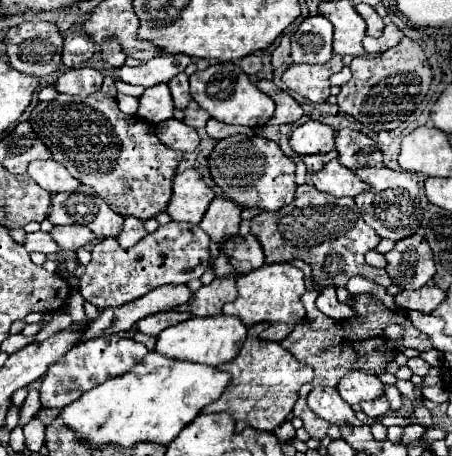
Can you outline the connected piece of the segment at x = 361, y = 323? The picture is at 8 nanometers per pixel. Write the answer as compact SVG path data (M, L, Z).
M358 294L358 296L354 296L354 298L356 298L356 304L354 304L352 308L354 308L356 316L350 320L350 322L354 324L352 328L346 326L346 328L332 328L332 330L326 330L326 332L324 332L324 330L318 330L318 332L316 332L316 330L306 328L306 322L302 322L302 324L298 324L298 326L294 328L294 332L292 332L288 338L284 338L284 340L280 342L286 350L290 350L290 354L292 354L296 360L300 360L300 362L304 362L304 364L308 364L308 366L314 368L314 380L308 382L308 384L304 384L304 386L300 388L300 392L298 392L298 402L296 402L296 406L294 406L292 412L294 412L294 416L298 416L298 418L304 422L306 432L308 432L312 438L316 438L316 440L322 440L322 438L326 436L326 426L328 426L328 424L322 424L322 418L316 416L316 414L306 406L306 394L308 394L312 388L316 388L316 386L336 386L338 380L340 380L348 370L352 370L352 368L360 368L360 370L366 370L366 372L370 372L370 374L380 374L380 372L384 370L386 362L392 360L390 350L394 348L394 344L388 342L386 336L384 336L384 326L386 326L386 324L398 322L398 324L402 324L402 326L406 328L406 332L404 332L404 346L416 348L416 350L420 350L420 352L432 348L428 336L422 334L420 330L416 330L416 328L412 326L412 322L410 322L408 316L396 314L396 312L380 306L380 302L378 302L374 296L370 296L370 294Z

